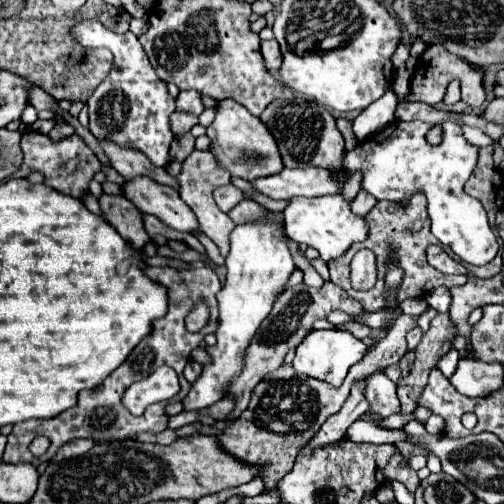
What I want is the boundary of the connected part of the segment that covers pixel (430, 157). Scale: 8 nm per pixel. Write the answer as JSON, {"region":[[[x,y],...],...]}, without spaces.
{"region":[[[392,121],[388,127],[378,131],[374,137],[364,139],[364,145],[356,145],[344,157],[346,175],[350,177],[354,171],[364,173],[362,189],[374,195],[378,201],[402,201],[422,191],[428,199],[428,215],[432,221],[434,237],[450,247],[464,263],[470,265],[486,265],[496,257],[498,241],[488,225],[486,211],[482,203],[464,193],[464,183],[470,177],[478,147],[470,145],[460,127],[454,121],[442,121],[442,141],[438,145],[430,145],[426,141],[426,133],[430,131],[428,123],[422,121]]]}

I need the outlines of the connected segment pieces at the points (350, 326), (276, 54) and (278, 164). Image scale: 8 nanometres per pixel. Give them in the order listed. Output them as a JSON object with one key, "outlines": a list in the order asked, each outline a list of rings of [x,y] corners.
{"outlines":[[[[348,321],[348,323],[344,323],[344,325],[338,325],[336,329],[344,329],[344,331],[352,333],[352,335],[354,335],[354,337],[358,337],[358,339],[364,339],[364,337],[368,337],[368,335],[370,335],[370,331],[372,331],[368,325],[354,323],[354,321]]],[[[270,39],[270,41],[262,41],[262,55],[264,55],[264,63],[266,63],[266,69],[276,73],[282,65],[282,53],[280,53],[280,47],[278,47],[278,41],[276,39]]],[[[224,99],[218,103],[216,119],[208,127],[206,135],[212,139],[212,153],[216,155],[218,163],[232,175],[238,175],[246,181],[254,181],[258,177],[276,175],[284,169],[282,155],[278,151],[278,145],[272,133],[266,129],[266,125],[258,117],[250,115],[246,107],[242,107],[240,103],[232,99]]]]}

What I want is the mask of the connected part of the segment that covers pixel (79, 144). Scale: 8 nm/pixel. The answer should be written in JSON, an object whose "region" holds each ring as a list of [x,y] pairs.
{"region":[[[28,131],[22,135],[22,153],[24,161],[22,167],[28,171],[38,171],[44,175],[44,183],[54,187],[60,193],[66,193],[70,197],[76,197],[82,201],[82,197],[88,193],[88,183],[94,179],[94,175],[100,171],[100,161],[96,155],[86,147],[80,135],[70,135],[62,141],[52,141],[48,135]]]}

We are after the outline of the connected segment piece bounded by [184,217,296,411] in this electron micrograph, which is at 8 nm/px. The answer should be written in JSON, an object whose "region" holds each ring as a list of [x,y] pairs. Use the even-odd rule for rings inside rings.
{"region":[[[272,217],[236,225],[230,235],[230,241],[232,247],[226,257],[226,269],[228,269],[226,285],[216,295],[220,305],[220,319],[218,319],[220,325],[216,331],[218,343],[216,347],[208,347],[212,363],[204,365],[200,379],[192,385],[190,393],[184,399],[184,409],[198,411],[198,407],[210,407],[222,399],[228,383],[240,375],[244,363],[244,351],[250,345],[256,329],[270,313],[276,297],[284,291],[288,277],[296,269],[292,253],[286,243],[284,225],[274,221]]]}

